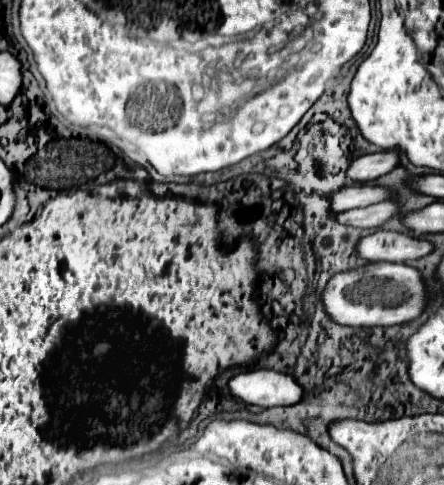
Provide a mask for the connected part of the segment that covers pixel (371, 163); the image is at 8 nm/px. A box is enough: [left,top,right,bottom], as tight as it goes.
[348,150,400,182]

